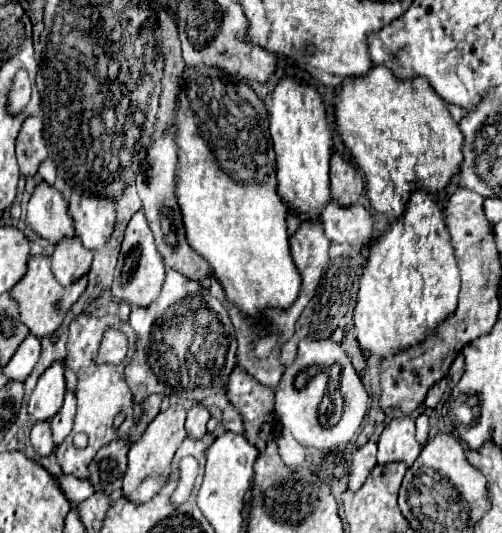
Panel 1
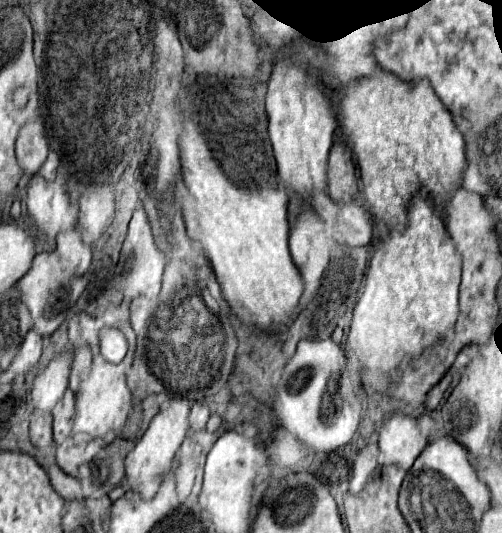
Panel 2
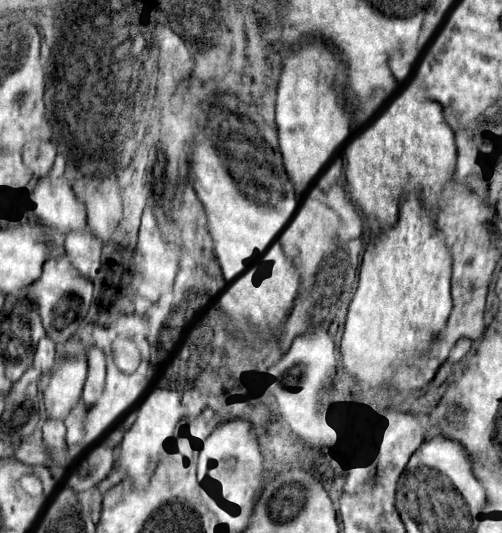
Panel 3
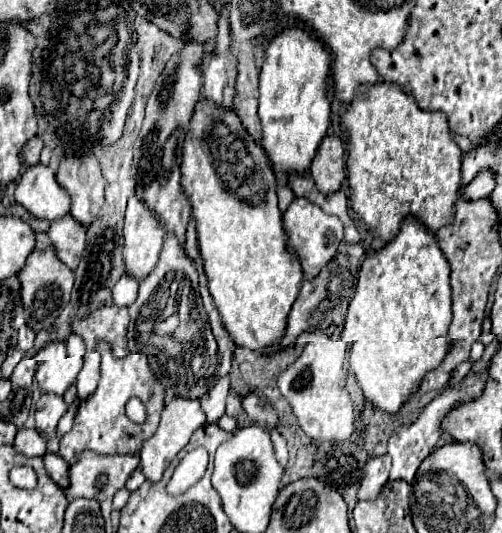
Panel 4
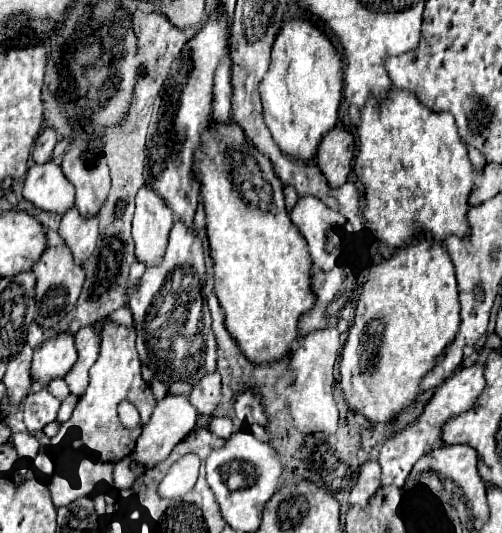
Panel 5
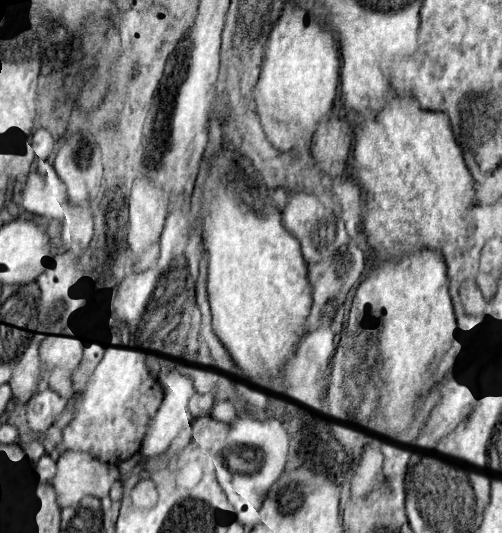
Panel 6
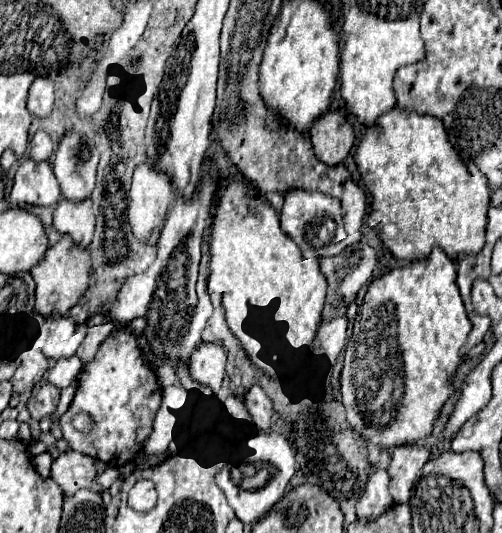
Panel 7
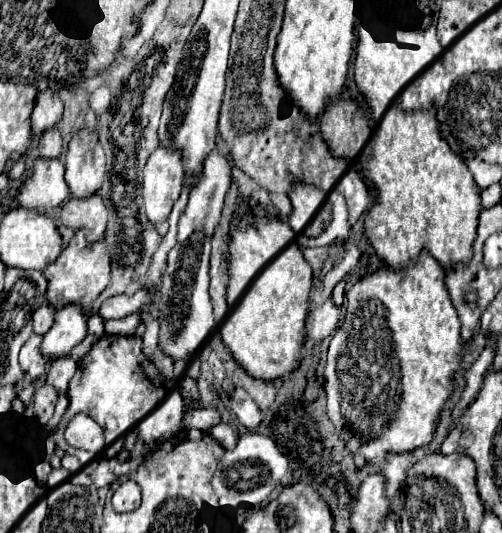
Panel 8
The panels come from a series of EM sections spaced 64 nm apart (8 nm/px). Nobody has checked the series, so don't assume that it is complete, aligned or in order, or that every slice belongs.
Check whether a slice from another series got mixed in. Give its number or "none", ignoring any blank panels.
none

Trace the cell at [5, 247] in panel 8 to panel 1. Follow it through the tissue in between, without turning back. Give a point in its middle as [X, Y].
[0, 258]

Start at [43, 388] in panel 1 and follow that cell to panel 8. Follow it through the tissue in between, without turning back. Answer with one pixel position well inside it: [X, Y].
[71, 324]

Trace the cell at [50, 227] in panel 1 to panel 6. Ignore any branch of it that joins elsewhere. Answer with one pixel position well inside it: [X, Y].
[45, 194]

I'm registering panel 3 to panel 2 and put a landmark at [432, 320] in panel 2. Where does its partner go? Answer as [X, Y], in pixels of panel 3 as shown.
[425, 314]

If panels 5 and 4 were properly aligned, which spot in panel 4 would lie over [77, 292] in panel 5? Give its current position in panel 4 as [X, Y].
[69, 292]

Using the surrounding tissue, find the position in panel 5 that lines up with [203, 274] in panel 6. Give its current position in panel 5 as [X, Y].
[210, 271]

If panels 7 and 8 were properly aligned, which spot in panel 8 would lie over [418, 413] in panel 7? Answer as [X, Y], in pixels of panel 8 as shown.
[407, 411]

